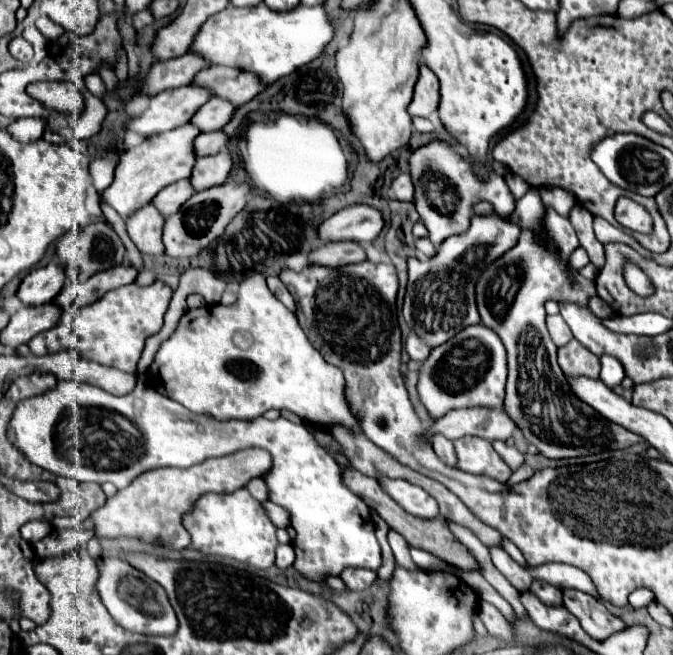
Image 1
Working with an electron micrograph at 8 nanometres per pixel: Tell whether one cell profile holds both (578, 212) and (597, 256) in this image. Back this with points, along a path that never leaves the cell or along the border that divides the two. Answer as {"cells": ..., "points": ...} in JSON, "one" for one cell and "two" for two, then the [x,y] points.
{"cells":"one","points":[[594,252]]}

